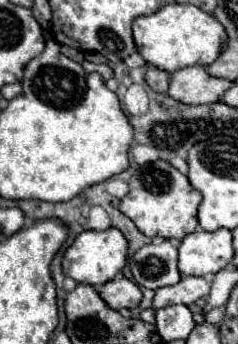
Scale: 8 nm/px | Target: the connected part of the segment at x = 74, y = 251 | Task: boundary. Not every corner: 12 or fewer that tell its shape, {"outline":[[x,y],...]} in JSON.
{"outline":[[117,228],[85,230],[63,256],[63,274],[95,286],[127,262]]}

